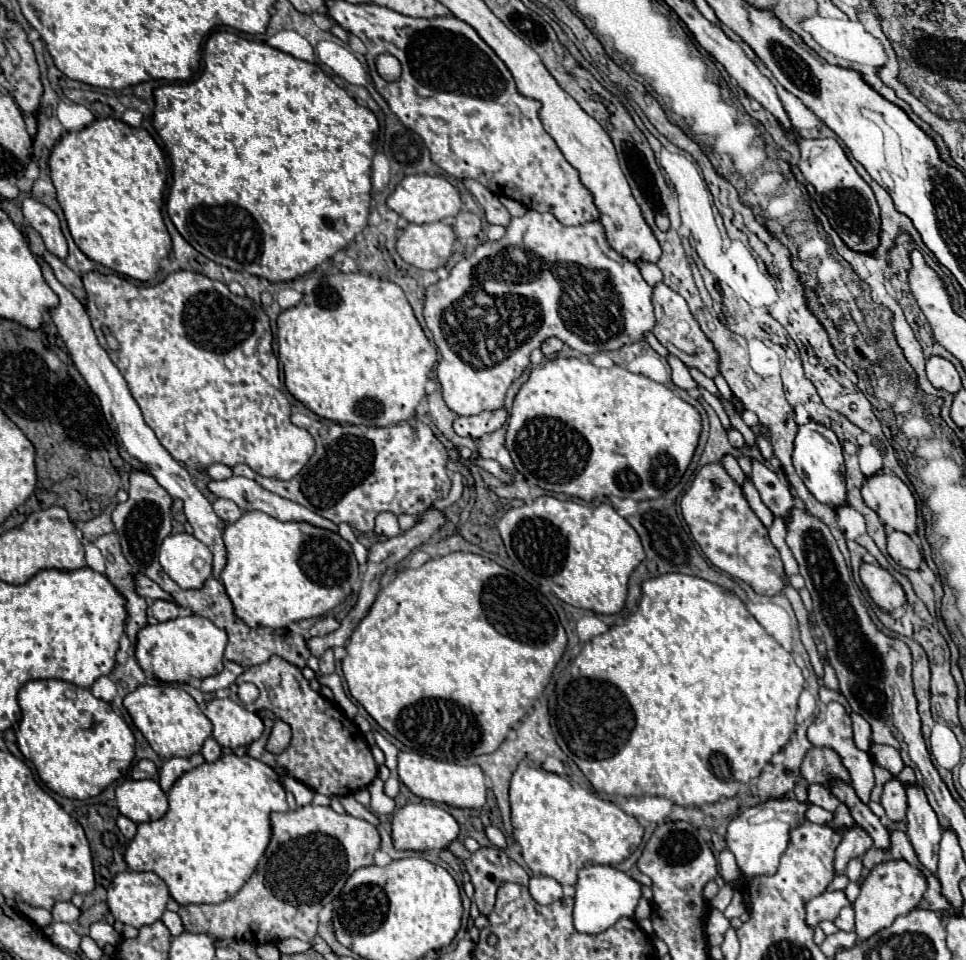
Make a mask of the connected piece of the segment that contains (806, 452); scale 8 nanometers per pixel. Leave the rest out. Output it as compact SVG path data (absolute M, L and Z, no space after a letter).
M810 420L802 426L798 426L796 438L794 438L794 452L792 462L796 468L796 474L802 478L806 488L824 504L840 506L846 502L846 484L844 484L844 460L842 460L842 446L836 438L836 434L826 428L824 424Z

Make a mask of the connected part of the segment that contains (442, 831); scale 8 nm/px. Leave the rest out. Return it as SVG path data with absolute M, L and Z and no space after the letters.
M406 804L392 818L392 844L396 850L416 850L424 852L430 848L446 848L452 840L456 840L460 828L458 822L436 804Z

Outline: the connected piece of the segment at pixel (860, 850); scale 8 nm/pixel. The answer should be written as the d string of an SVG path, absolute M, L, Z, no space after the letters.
M854 826L854 828L848 828L846 834L844 834L844 840L842 844L838 846L838 860L836 860L836 874L842 874L846 870L846 860L858 856L862 858L864 852L868 848L872 848L874 840L872 836L866 832L866 828L862 826Z

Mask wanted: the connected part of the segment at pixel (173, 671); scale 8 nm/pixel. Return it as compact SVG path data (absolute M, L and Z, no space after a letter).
M184 616L166 622L158 622L154 626L144 626L138 632L136 642L136 660L144 672L154 674L160 682L168 684L184 684L192 678L214 676L222 670L224 664L224 646L226 632L216 628L208 618L202 616Z

